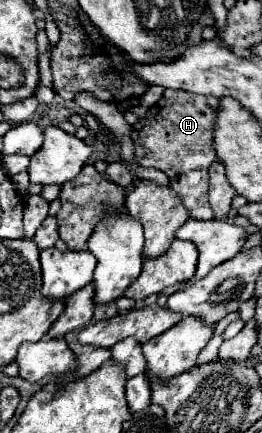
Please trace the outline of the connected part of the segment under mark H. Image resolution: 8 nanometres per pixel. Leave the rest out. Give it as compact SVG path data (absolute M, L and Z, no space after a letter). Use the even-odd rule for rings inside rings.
M166 90L162 98L132 126L132 142L136 158L146 168L158 168L170 176L170 184L194 220L214 220L208 204L208 168L216 162L214 126L220 98L200 96L184 90ZM200 172L200 180L190 184L188 174Z

